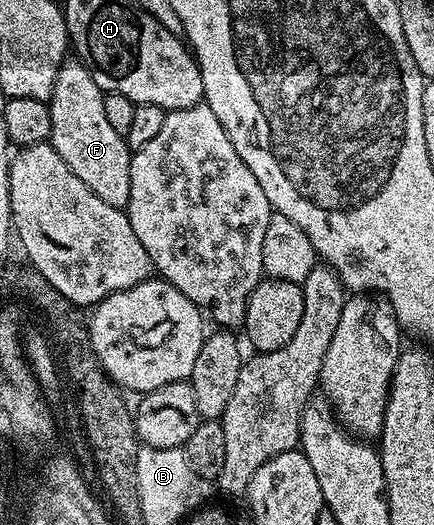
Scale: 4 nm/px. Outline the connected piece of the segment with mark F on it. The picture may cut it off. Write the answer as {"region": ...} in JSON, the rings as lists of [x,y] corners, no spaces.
{"region":[[[77,58],[67,59],[60,66],[60,70],[54,79],[52,94],[49,98],[50,106],[50,134],[48,143],[68,162],[68,170],[88,186],[108,206],[113,208],[125,209],[128,202],[128,186],[130,185],[130,158],[132,150],[126,145],[124,137],[116,134],[112,126],[108,123],[108,118],[104,115],[104,93],[96,82],[92,82],[92,74],[84,67],[81,60]]]}

